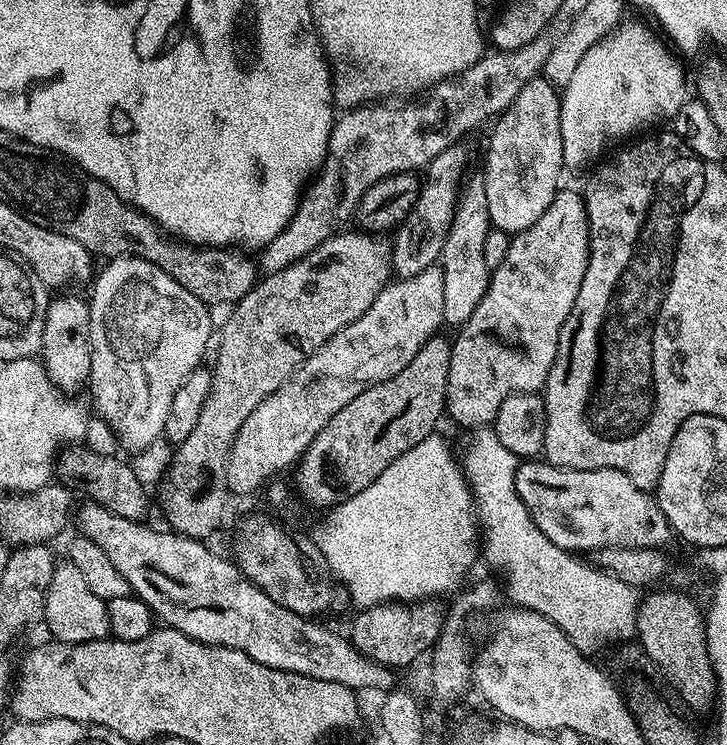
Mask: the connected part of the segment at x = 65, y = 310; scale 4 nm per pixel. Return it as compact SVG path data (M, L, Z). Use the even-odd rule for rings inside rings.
M60 296L49 299L46 310L46 326L42 330L42 346L39 350L50 382L63 392L76 394L89 383L90 374L90 310L88 300L80 296Z

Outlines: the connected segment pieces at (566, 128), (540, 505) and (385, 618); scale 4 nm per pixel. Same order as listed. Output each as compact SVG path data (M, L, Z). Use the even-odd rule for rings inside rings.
M627 20L617 24L600 43L590 46L590 50L582 54L582 62L578 62L574 74L570 74L570 82L563 85L560 125L565 169L584 168L595 156L603 157L604 147L611 140L620 140L639 128L648 128L651 124L658 123L659 120L671 121L689 95L689 85L688 88L684 85L681 57L651 27L648 29L640 20Z
M528 458L516 469L516 493L518 498L530 510L530 518L534 518L534 526L554 542L562 550L573 554L585 554L593 548L609 548L610 546L626 546L627 548L663 549L668 539L673 539L672 527L662 514L659 504L649 493L644 492L626 474L609 468L598 470L574 470L559 468L540 458Z
M389 602L386 604L375 604L373 608L365 608L357 611L356 617L352 620L352 632L350 639L352 645L359 652L364 652L366 658L378 662L382 666L399 670L407 664L412 664L420 655L431 653L440 631L444 629L445 609L439 608L436 602Z

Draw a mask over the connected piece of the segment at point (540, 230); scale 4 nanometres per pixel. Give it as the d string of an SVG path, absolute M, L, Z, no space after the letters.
M561 190L534 226L509 239L506 258L502 258L497 268L491 269L482 302L478 302L468 321L459 325L457 332L460 333L452 340L446 412L449 417L452 415L454 423L462 424L467 430L491 425L498 414L498 406L502 406L510 394L543 389L558 354L558 334L570 310L574 310L574 298L578 298L587 265L588 215L583 195L579 191Z

